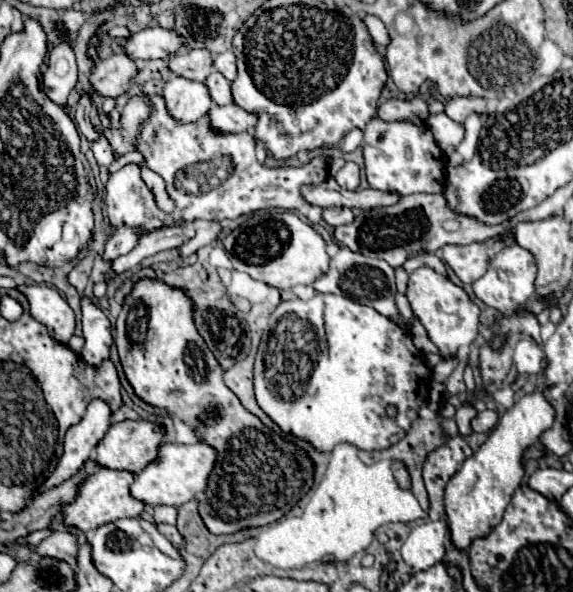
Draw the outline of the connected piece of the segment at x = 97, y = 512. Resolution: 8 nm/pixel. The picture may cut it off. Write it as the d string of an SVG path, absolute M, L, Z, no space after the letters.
M103 467L97 469L95 473L87 475L83 485L79 487L77 501L61 507L61 511L65 513L65 523L79 527L83 531L91 531L99 525L105 525L105 523L111 523L111 521L117 521L123 517L139 517L147 505L143 501L131 497L129 487L131 487L133 479L135 479L135 473L131 473L131 471L115 471L115 469L103 469Z

